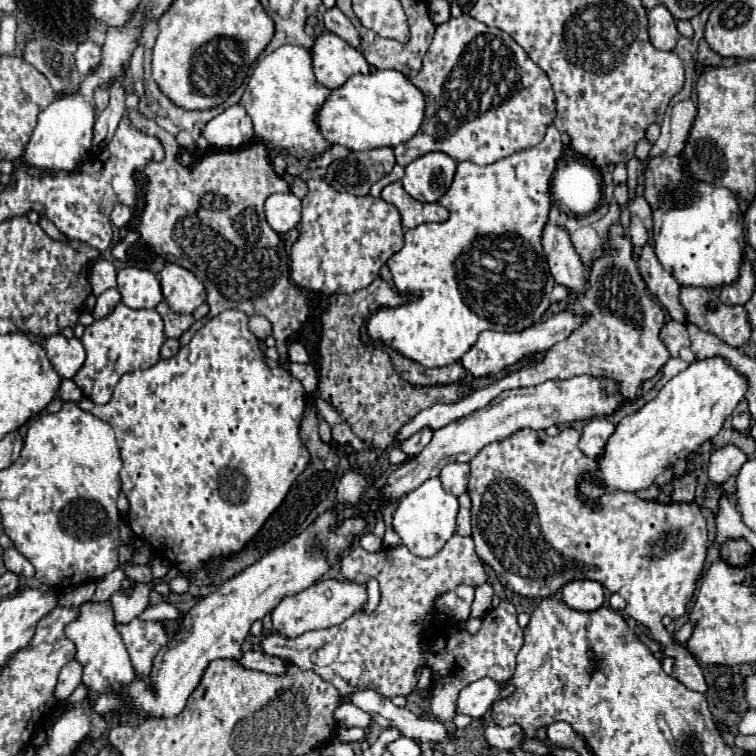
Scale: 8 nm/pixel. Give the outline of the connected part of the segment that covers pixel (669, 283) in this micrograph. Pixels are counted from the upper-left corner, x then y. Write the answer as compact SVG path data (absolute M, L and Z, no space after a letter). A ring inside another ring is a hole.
M649 243L643 245L643 249L639 253L639 259L637 259L637 267L639 267L641 277L647 283L649 293L665 307L665 311L671 315L671 319L675 319L679 323L685 323L685 311L679 303L681 285L673 279L671 273L667 273L661 267L661 263L655 257L655 251Z

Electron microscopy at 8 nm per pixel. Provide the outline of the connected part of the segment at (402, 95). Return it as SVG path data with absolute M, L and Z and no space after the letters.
M371 71L369 75L353 75L341 87L333 89L325 103L315 113L315 123L329 145L343 145L349 151L369 151L375 147L395 147L409 141L421 127L423 121L423 95L413 83L399 71Z

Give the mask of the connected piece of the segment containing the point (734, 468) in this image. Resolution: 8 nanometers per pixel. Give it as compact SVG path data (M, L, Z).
M723 447L723 449L717 449L713 455L711 455L711 461L709 461L709 479L715 483L715 485L721 485L725 483L731 475L737 475L739 469L743 467L743 463L747 461L749 457L737 449L737 447Z

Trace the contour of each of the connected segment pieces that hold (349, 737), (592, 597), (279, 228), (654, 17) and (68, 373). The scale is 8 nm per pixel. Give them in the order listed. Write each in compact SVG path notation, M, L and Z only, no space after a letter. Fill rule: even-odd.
M359 727L339 729L339 731L337 731L337 739L339 739L339 741L363 741L363 737L365 737L365 731L359 729Z
M575 579L563 585L563 601L577 611L595 611L603 605L605 595L601 593L601 583L591 579Z
M293 193L271 195L265 201L265 217L271 229L283 235L301 221L301 201Z
M657 5L649 11L649 39L655 49L673 51L677 43L677 25L667 7Z
M61 333L51 335L45 341L45 351L47 351L47 357L49 357L51 365L55 367L55 371L63 379L71 379L79 371L81 363L85 361L83 343L77 337L67 339Z

